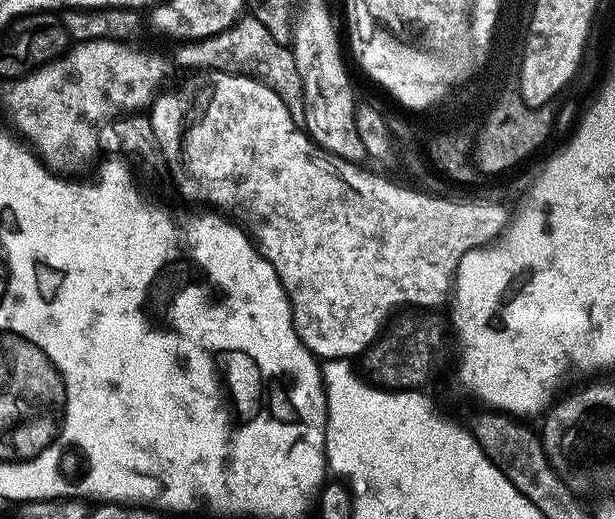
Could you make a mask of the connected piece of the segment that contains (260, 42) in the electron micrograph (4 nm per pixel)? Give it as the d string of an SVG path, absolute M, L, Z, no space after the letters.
M241 16L233 26L222 32L211 34L209 38L184 40L177 46L180 47L176 50L176 62L185 66L185 71L217 70L227 74L244 74L247 78L264 82L286 103L292 119L303 123L303 84L295 56L288 46L278 44L278 40L274 40L274 36L270 36L256 18Z

